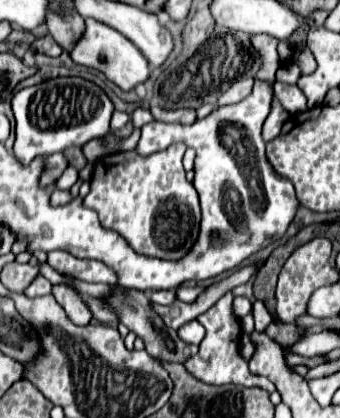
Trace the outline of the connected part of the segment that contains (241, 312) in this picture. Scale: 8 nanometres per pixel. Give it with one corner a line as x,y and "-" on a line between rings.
239,296
239,298
235,298
235,302
233,302
233,310
235,310
235,316
239,316
239,318
243,318
243,316
247,316
249,312
251,312
251,302
245,298
245,296

